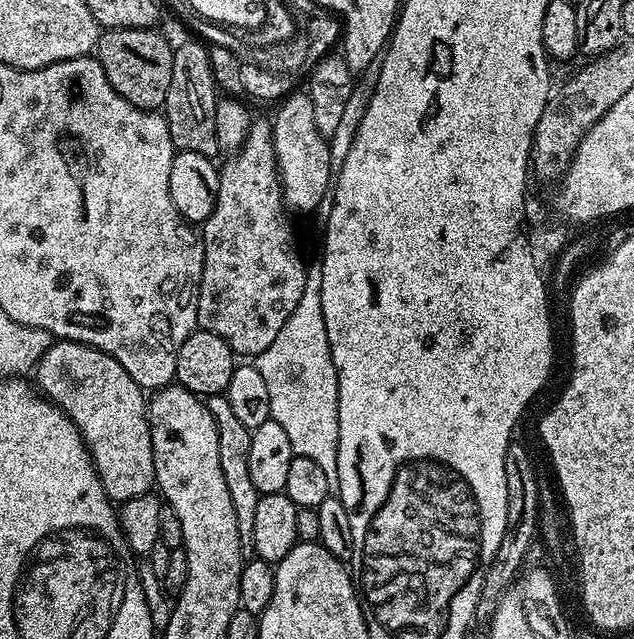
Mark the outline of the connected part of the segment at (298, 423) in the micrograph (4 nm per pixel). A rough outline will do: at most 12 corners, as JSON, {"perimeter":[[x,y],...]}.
{"perimeter":[[321,266],[255,357],[294,456],[337,479],[339,386]]}

